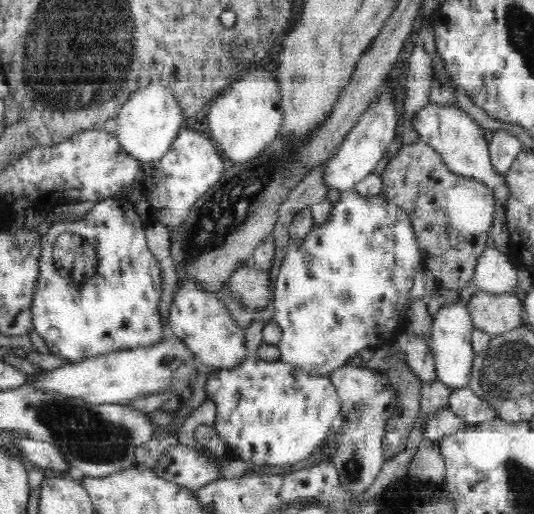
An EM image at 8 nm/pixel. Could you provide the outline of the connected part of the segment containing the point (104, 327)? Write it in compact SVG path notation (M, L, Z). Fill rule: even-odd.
M108 197L95 203L94 207L87 212L82 220L56 222L41 237L40 274L38 274L38 282L36 282L36 288L34 288L31 307L33 330L38 332L38 335L44 339L53 355L66 359L68 362L78 362L91 357L110 354L110 352L120 352L120 350L134 350L134 348L154 346L154 344L160 344L164 338L170 335L167 327L164 326L164 321L162 321L162 313L160 313L159 300L162 291L160 265L157 258L146 246L144 223L127 198L116 201Z

